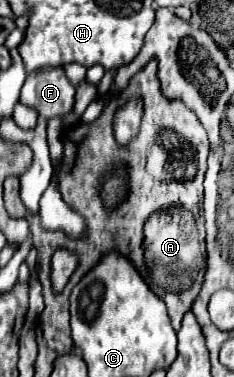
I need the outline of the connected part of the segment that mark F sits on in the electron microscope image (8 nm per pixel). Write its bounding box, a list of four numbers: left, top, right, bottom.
[19,68,75,118]

